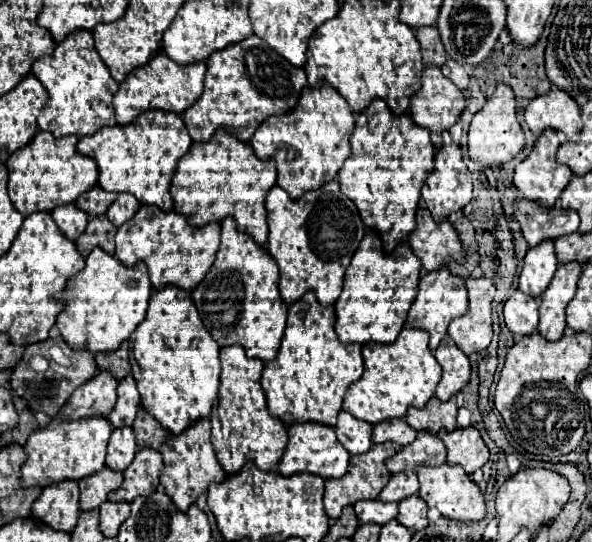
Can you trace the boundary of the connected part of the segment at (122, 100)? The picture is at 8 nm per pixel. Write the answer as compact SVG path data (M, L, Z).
M165 53L155 55L147 65L141 65L133 69L125 81L119 83L119 89L113 97L115 117L119 125L127 125L129 121L135 121L137 115L145 109L165 109L183 113L193 101L203 93L203 77L205 77L205 63L189 63L189 65L177 65L171 61Z

